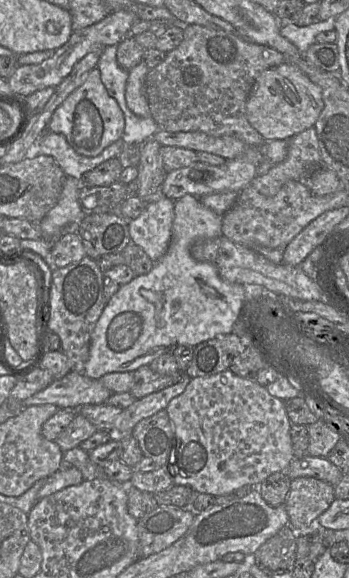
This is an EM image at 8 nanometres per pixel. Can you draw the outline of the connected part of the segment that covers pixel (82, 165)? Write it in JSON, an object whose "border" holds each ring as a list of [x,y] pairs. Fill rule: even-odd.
{"border":[[[46,131],[37,141],[32,153],[53,157],[66,176],[80,180],[84,173],[107,160],[118,157],[126,147],[127,145],[120,138],[106,147],[98,156],[86,157],[78,154],[62,134]]]}

